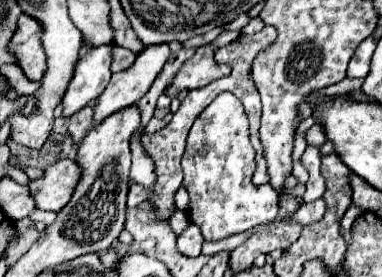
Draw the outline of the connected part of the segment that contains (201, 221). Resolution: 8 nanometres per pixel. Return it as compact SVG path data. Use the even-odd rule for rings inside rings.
M221 92L219 98L215 98L193 122L191 132L187 136L187 148L183 154L183 188L189 192L189 210L187 216L193 224L201 228L201 234L207 242L217 242L227 236L245 232L257 224L263 224L267 220L273 220L279 212L279 196L275 196L275 190L271 190L269 184L255 186L251 182L253 170L255 170L255 150L249 142L249 122L247 114L243 110L243 104L231 94Z

